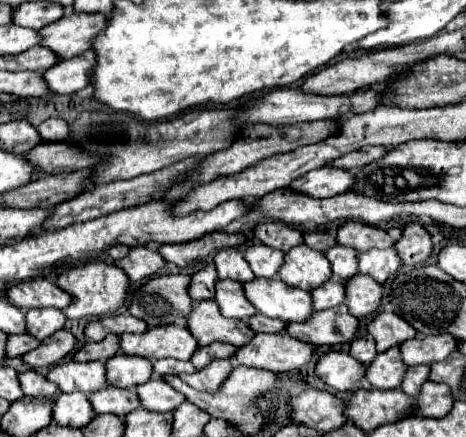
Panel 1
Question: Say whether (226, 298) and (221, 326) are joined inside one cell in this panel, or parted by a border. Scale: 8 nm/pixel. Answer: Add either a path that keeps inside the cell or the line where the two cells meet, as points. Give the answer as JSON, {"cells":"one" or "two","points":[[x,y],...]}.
{"cells":"two","points":[[214,300],[216,301],[216,303],[218,303],[220,311],[226,317],[241,319],[242,321],[247,322]]}

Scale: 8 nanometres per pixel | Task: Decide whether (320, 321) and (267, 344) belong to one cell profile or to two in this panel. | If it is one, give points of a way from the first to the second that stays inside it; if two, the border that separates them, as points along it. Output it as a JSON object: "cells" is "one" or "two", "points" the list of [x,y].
{"cells":"two","points":[[287,332],[292,337],[295,337],[300,341],[305,341],[306,343],[311,343],[312,345],[316,346]]}

